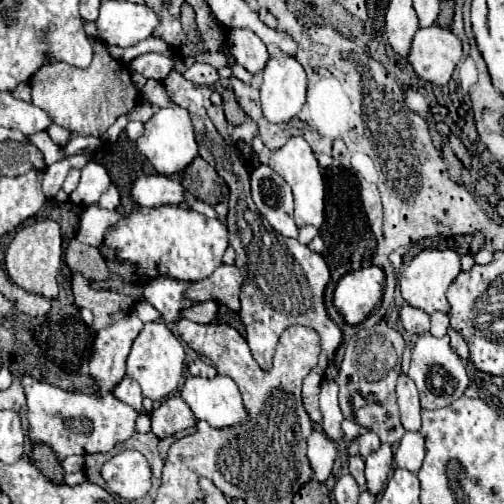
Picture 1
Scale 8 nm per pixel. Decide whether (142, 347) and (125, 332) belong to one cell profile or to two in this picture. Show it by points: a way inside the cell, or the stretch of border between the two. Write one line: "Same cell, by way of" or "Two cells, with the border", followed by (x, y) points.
Two cells, with the border (127, 374), (126, 361), (130, 354), (132, 343), (145, 324)

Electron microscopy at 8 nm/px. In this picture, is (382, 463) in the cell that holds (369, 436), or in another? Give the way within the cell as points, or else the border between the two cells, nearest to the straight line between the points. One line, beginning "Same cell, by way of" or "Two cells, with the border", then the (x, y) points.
Two cells, with the border (364, 458), (366, 458), (368, 455), (371, 455), (374, 451), (377, 451), (377, 448), (380, 448), (381, 443)

